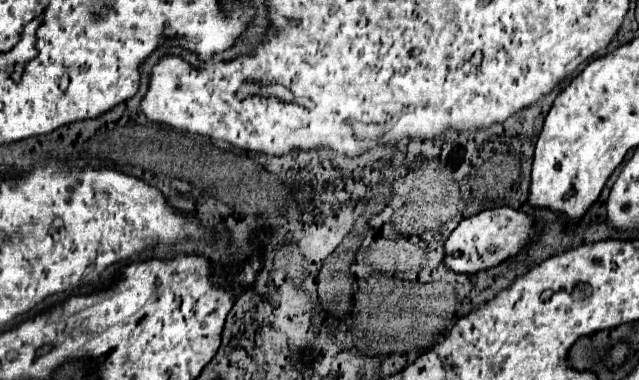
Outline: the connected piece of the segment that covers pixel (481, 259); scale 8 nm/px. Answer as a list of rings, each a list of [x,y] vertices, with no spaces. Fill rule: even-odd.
[[[492,208],[476,216],[470,216],[458,224],[458,228],[444,242],[444,260],[442,264],[458,274],[476,274],[498,266],[502,260],[518,254],[522,246],[534,236],[534,220],[512,208]]]

